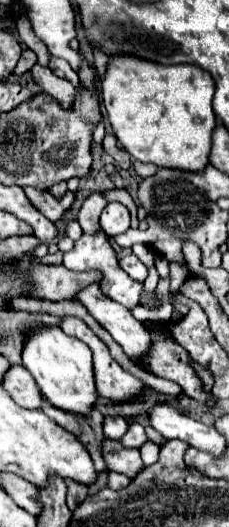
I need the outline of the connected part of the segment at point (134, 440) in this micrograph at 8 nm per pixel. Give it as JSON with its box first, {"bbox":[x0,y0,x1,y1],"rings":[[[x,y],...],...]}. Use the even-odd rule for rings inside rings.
{"bbox":[121,421,147,449],"rings":[[[137,421],[129,423],[127,435],[123,435],[121,443],[123,443],[123,445],[127,445],[127,447],[137,447],[137,449],[139,449],[139,447],[141,447],[145,441],[147,441],[147,435],[145,435],[143,425],[139,425]]]}

